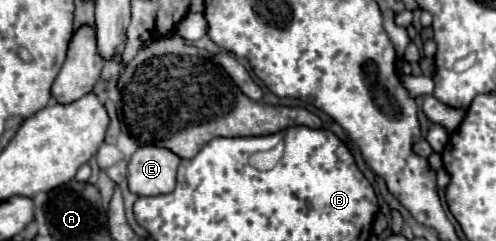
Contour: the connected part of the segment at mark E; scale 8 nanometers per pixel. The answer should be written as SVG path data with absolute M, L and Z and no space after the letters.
M141 146L127 164L129 190L137 196L169 194L175 188L175 172L181 158L167 148Z

